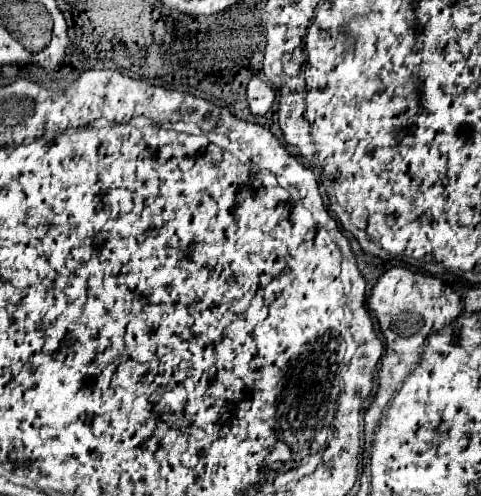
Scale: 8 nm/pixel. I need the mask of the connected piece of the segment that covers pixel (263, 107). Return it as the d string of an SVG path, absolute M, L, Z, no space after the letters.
M251 80L247 84L247 102L251 104L251 112L255 116L265 116L271 110L273 100L275 100L275 92L267 82Z

